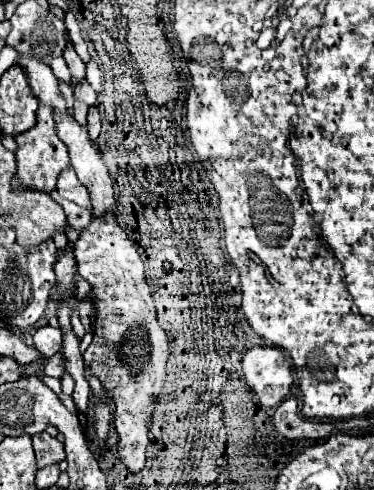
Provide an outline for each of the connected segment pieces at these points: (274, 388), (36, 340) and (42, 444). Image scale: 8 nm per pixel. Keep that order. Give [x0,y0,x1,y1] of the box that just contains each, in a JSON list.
[[243,346,293,408],[33,326,61,356],[33,432,65,468]]

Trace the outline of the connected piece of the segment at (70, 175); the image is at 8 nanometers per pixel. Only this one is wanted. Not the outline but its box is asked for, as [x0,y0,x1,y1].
[57,166,91,210]

